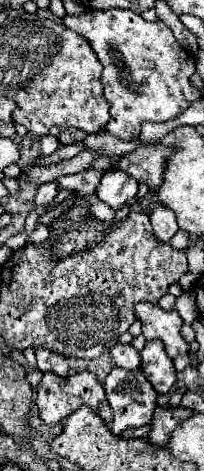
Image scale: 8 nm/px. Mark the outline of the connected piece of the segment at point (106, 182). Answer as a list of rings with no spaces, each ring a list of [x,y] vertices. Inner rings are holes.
[[[107,172],[101,178],[101,184],[95,194],[99,200],[109,204],[117,212],[119,208],[123,208],[123,204],[137,196],[137,182],[129,180],[125,172]]]

